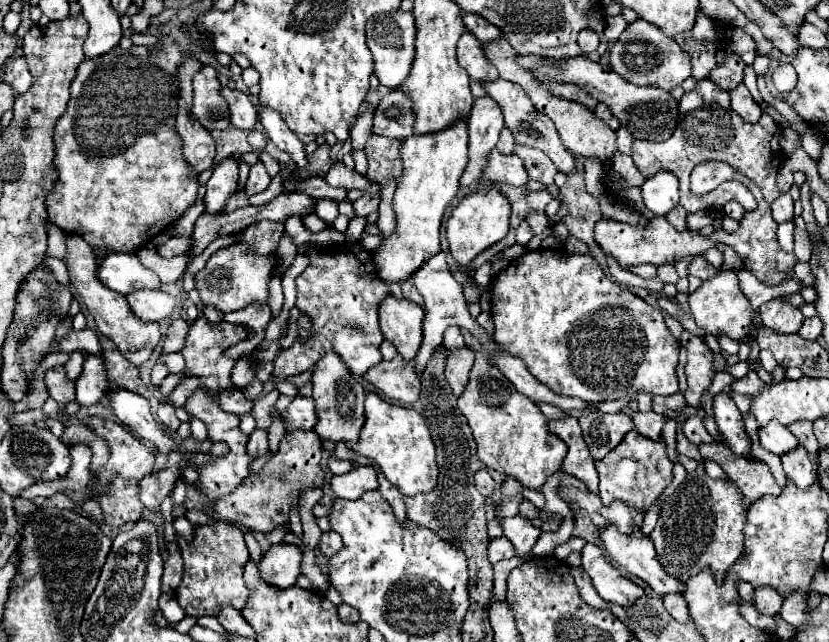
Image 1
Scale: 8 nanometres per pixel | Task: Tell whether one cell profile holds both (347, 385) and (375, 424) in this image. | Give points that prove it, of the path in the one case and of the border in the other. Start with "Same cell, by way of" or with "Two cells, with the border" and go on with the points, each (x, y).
Two cells, with the border (347, 444), (358, 443), (360, 440), (360, 433), (366, 420), (364, 403), (368, 390)

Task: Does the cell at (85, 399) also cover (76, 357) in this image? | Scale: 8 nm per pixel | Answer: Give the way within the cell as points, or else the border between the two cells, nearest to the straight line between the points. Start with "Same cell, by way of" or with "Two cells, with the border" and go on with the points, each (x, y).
Two cells, with the border (74, 382), (75, 380), (77, 380), (77, 378), (79, 378), (79, 376), (83, 372), (83, 364), (85, 362), (85, 357)

